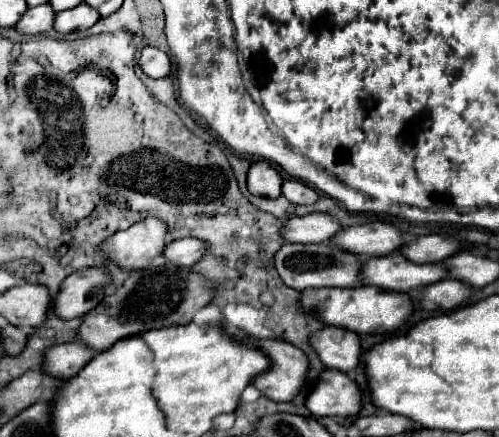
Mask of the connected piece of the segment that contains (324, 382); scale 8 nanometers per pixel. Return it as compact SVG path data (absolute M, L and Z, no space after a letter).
M326 369L306 397L306 407L314 417L354 417L362 409L362 389L346 373Z

